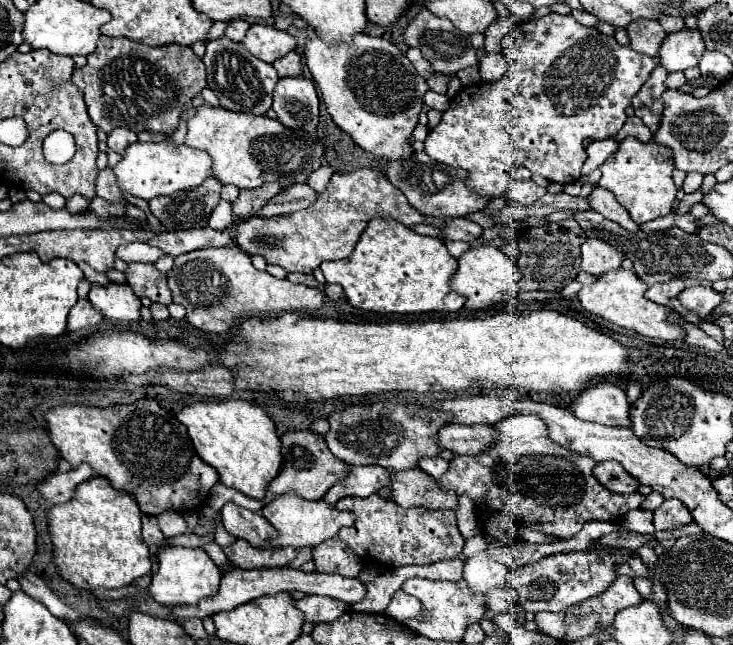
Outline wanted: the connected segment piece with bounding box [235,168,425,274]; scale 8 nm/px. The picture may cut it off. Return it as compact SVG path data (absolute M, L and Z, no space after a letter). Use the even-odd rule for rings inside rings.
M361 168L351 174L333 174L327 190L307 210L293 212L291 216L259 218L253 216L237 224L235 242L247 254L259 254L267 264L279 264L287 272L311 274L325 260L341 260L351 254L361 232L371 218L393 218L405 226L425 222L425 216L411 208L403 192L389 184L383 174Z

